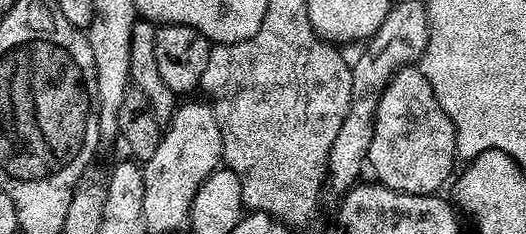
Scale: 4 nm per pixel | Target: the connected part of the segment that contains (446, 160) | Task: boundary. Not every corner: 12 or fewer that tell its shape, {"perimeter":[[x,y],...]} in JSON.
{"perimeter":[[421,68],[376,107],[368,158],[401,193],[451,180],[454,125]]}

